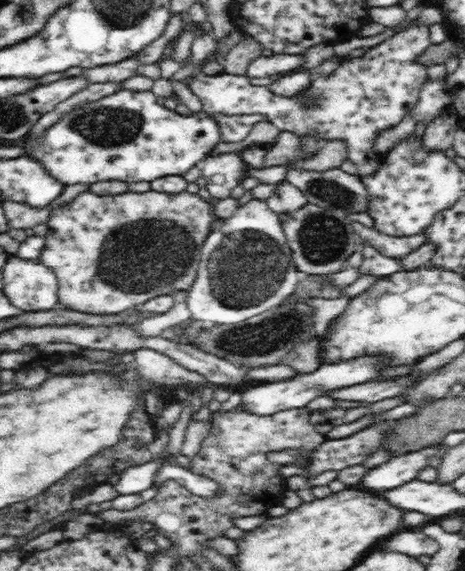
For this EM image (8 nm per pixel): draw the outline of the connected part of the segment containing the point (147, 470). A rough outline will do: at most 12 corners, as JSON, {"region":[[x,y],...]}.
{"region":[[167,451],[151,461],[118,471],[120,495],[151,488],[165,463],[181,467]]}

